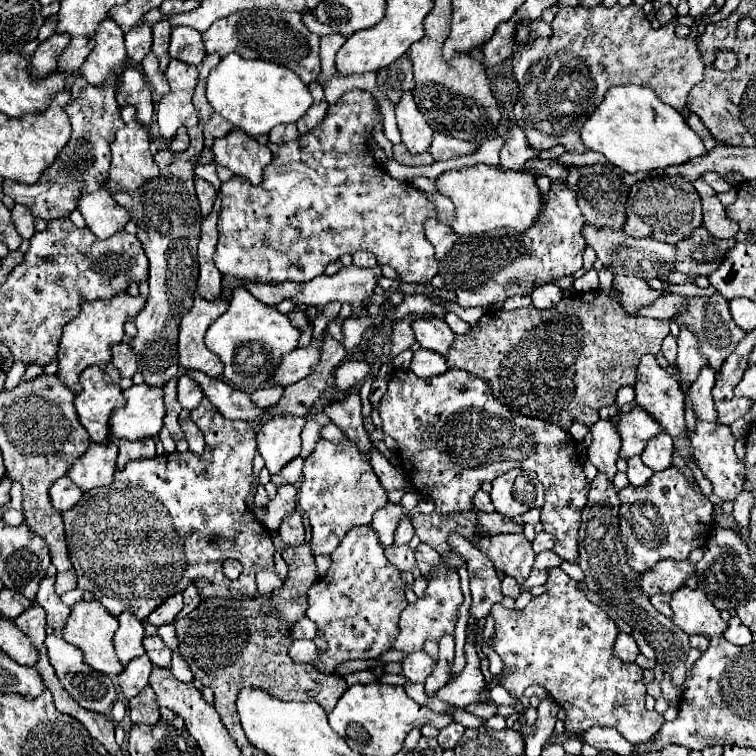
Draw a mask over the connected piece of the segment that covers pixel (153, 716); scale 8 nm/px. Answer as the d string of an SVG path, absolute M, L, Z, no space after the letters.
M146 686L138 696L130 698L128 706L130 706L130 718L134 724L154 726L160 720L156 696L154 696L154 690L150 686Z

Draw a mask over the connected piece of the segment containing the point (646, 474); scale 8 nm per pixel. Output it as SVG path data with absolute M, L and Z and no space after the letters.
M632 456L632 458L628 458L628 470L626 470L626 474L628 474L630 484L644 486L654 472L640 460L640 456Z

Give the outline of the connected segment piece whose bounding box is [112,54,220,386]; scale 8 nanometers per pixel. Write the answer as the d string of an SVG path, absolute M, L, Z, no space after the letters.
M206 54L202 64L198 66L200 74L194 88L194 106L198 112L198 124L188 130L190 134L188 150L182 154L160 150L154 156L156 164L160 166L158 178L148 180L146 184L142 184L142 188L134 192L112 192L112 198L118 204L122 204L130 212L130 218L138 224L136 236L142 242L142 248L150 260L150 274L148 274L150 294L146 306L134 318L138 334L130 344L138 356L138 368L148 386L164 386L170 378L178 376L180 372L178 354L176 354L178 324L180 324L180 314L186 312L186 308L192 308L194 302L194 290L198 280L196 246L200 242L200 226L202 226L200 204L194 192L194 164L200 158L200 152L204 150L204 138L202 138L204 124L212 116L212 106L208 104L206 90L204 90L206 76L218 62L220 62L218 54Z

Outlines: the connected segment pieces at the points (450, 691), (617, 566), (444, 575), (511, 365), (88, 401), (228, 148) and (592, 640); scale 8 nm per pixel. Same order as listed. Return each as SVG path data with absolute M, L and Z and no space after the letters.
M466 638L466 668L454 680L450 680L444 688L436 692L436 696L454 706L468 706L490 700L488 686L480 672L480 658L476 652L476 640Z
M598 472L592 480L588 504L582 510L582 526L580 526L580 556L578 566L584 572L584 584L590 592L598 594L604 604L608 604L620 620L624 620L630 628L638 630L646 642L654 648L656 660L664 664L664 670L672 674L672 684L684 682L684 660L686 652L690 650L688 634L682 632L670 618L662 616L648 600L648 594L642 592L638 580L640 574L634 572L626 562L626 550L620 540L620 528L618 528L618 510L620 510L620 498L614 484L608 480L604 472Z
M436 564L430 570L430 578L428 578L428 588L424 592L424 598L416 600L416 604L406 606L406 614L402 610L400 614L400 634L398 638L392 642L392 648L404 650L404 652L416 652L422 650L424 640L440 640L446 632L454 632L454 624L456 624L456 614L458 608L462 604L462 592L460 592L460 578L458 572L454 568L450 568L448 564Z
M602 268L598 290L562 298L554 308L538 310L534 306L526 306L514 312L490 310L472 326L470 334L456 336L446 358L448 366L480 376L490 384L492 394L502 404L524 416L542 418L566 432L572 422L592 426L594 420L598 420L598 410L602 406L612 406L622 386L636 384L640 358L644 354L658 354L662 340L670 334L666 320L628 316L622 306L610 298L610 288L612 272Z
M112 364L106 366L106 372L98 366L90 366L80 374L82 390L76 394L74 406L92 442L108 442L108 418L114 408L124 404L118 382L120 374Z
M238 128L218 138L212 146L212 152L218 164L230 168L236 176L250 180L254 186L262 182L264 166L272 162L272 152L268 146L258 144L256 138Z
M550 568L550 574L548 574L548 580L546 580L544 588L546 588L546 590L536 598L536 602L530 602L524 610L508 610L508 608L504 608L501 603L492 606L492 612L490 612L490 614L492 614L494 624L496 624L496 636L494 636L494 642L492 642L492 650L494 650L494 652L502 658L502 662L504 662L504 670L502 670L502 674L498 676L500 686L504 686L504 688L506 688L510 694L514 694L514 696L522 696L524 690L526 690L526 686L530 686L530 684L540 684L540 686L544 686L544 688L548 690L548 694L554 698L554 702L560 704L560 706L566 710L564 726L566 726L566 732L570 732L570 734L580 736L582 732L590 730L592 726L610 726L610 728L616 728L616 730L618 730L628 742L632 742L632 744L640 744L640 742L652 740L652 738L658 734L658 730L662 728L664 716L658 714L658 712L648 712L646 706L644 706L646 686L644 686L644 678L642 678L642 668L640 668L638 664L634 664L634 662L632 662L632 664L624 664L624 662L620 662L620 660L612 654L612 646L614 646L614 640L616 640L616 634L618 634L616 622L614 622L600 606L592 604L592 602L586 598L586 594L584 594L584 590L580 588L580 584L574 586L572 578L570 578L566 572L562 572L560 568Z

